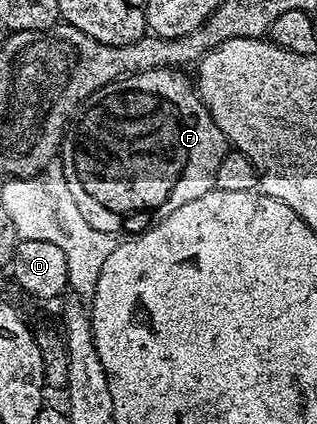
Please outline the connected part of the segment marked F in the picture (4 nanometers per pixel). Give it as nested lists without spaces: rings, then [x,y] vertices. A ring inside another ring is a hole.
[[[166,68],[143,72],[130,78],[120,78],[118,82],[112,82],[99,88],[90,98],[81,103],[59,147],[59,160],[63,164],[63,172],[67,176],[67,188],[71,188],[71,196],[75,196],[75,204],[79,204],[79,212],[83,216],[83,220],[87,220],[87,224],[91,224],[91,228],[99,228],[99,232],[108,234],[117,232],[120,226],[129,230],[125,232],[148,228],[154,222],[171,216],[171,212],[175,212],[175,208],[180,208],[182,204],[187,204],[191,200],[199,200],[199,196],[215,189],[215,172],[219,169],[219,164],[223,161],[227,149],[225,134],[219,128],[219,124],[215,124],[215,120],[209,115],[209,110],[197,94],[196,85],[190,79],[188,82],[181,74],[184,73],[180,69]]]

